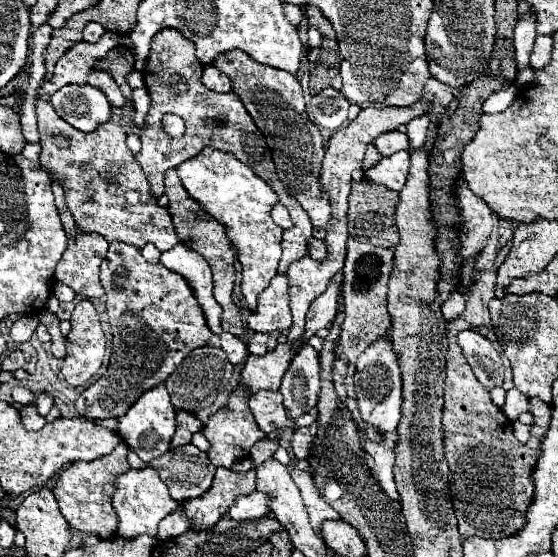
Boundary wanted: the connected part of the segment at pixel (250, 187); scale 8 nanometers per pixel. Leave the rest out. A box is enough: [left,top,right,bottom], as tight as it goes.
[176,147,282,309]

